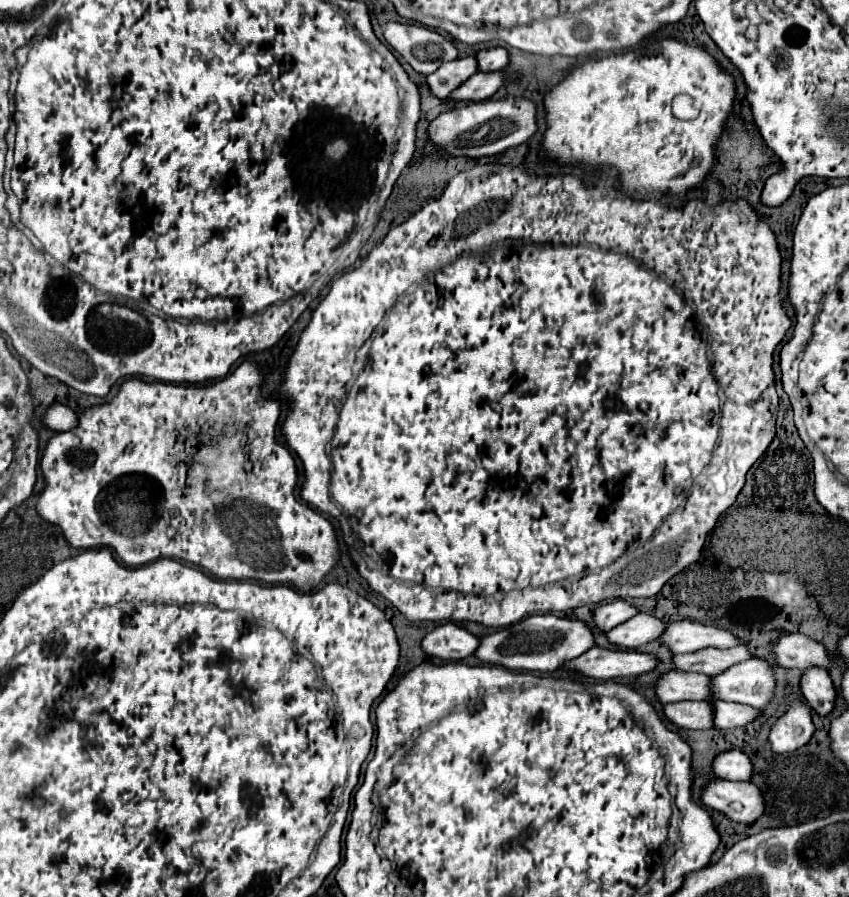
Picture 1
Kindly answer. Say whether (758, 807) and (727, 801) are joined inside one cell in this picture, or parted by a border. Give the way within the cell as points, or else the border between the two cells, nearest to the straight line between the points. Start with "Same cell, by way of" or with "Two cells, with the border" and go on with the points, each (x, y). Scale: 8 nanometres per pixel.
Same cell, by way of (736, 797), (728, 800)

